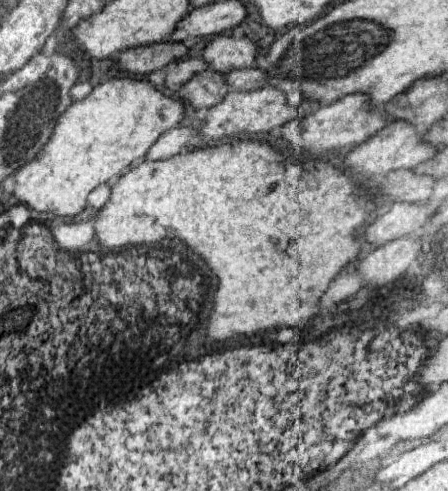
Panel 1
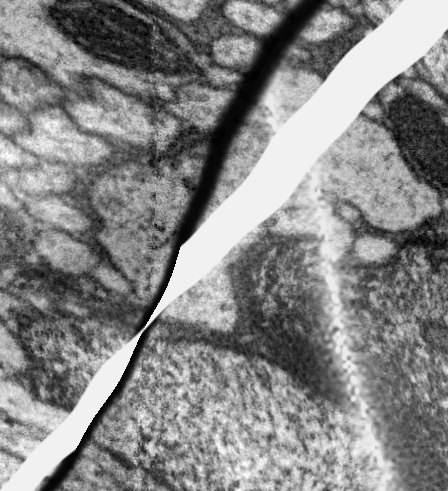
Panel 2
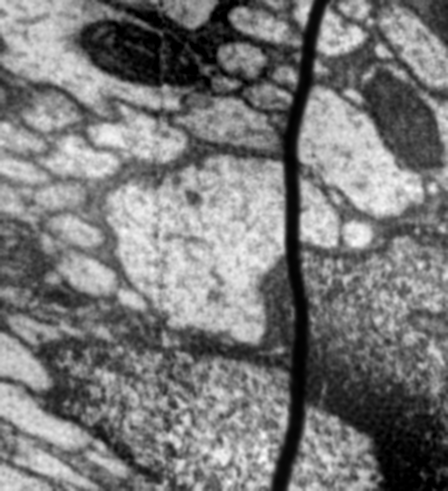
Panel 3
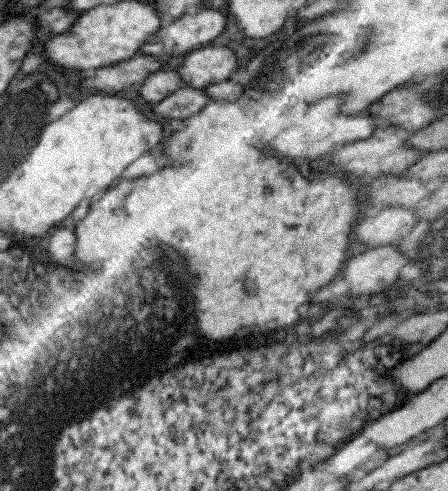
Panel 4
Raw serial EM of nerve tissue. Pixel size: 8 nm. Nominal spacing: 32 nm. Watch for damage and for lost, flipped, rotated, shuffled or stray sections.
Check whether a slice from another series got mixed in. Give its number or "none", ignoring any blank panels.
none

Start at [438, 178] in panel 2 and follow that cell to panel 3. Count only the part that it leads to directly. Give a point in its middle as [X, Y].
[440, 141]

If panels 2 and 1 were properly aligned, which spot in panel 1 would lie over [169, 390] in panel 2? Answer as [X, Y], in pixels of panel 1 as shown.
[269, 400]

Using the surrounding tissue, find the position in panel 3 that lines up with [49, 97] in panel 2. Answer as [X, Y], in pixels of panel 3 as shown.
[65, 117]

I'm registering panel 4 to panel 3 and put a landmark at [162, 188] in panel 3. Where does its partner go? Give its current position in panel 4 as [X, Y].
[300, 180]

